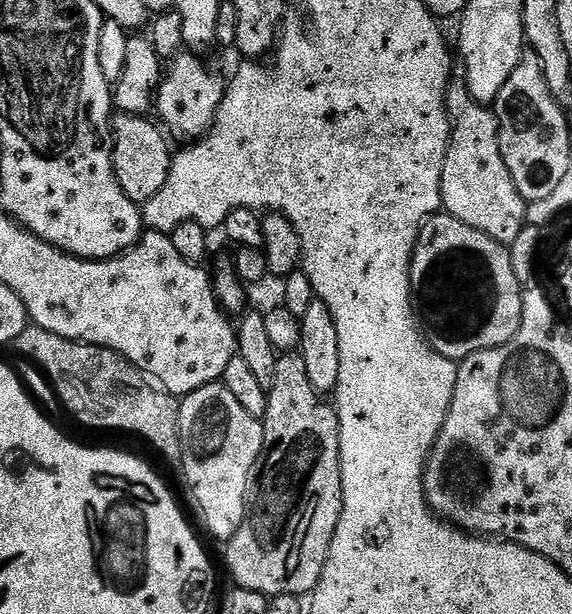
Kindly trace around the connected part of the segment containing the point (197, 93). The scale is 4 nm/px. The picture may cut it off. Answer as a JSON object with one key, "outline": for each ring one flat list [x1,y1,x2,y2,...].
{"outline":[[189,50,174,55,171,60,173,65,170,68,168,65,167,71,162,75,160,83,155,88,156,115,161,115,162,121,160,120,160,123,170,133,173,131,177,136,193,136,189,138,200,138,204,136,213,127,213,121,217,118,217,107,221,104,221,99,225,97,226,81,224,79,221,81,197,56,200,55,194,54]]}

